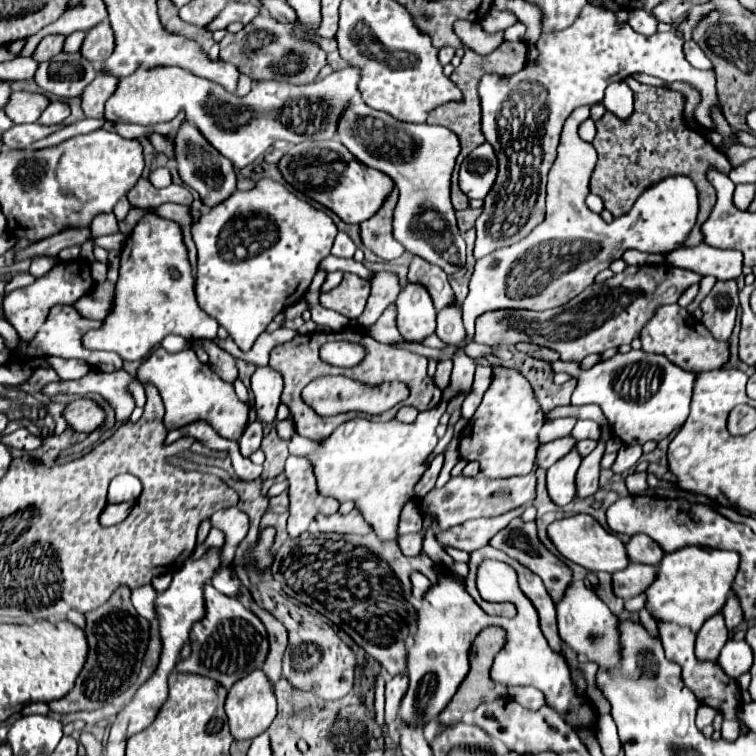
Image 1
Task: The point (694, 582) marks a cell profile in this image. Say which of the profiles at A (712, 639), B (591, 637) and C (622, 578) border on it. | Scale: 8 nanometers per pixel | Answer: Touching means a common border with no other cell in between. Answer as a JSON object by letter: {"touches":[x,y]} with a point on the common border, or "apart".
{"A":{"touches":[706,620]},"B":"apart","C":{"touches":[653,581]}}

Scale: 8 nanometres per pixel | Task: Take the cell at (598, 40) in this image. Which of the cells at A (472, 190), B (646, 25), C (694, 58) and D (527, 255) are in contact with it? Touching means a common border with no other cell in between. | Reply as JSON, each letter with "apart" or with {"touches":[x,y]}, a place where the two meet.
{"A":{"touches":[497,166]},"B":{"touches":[638,32]},"C":{"touches":[690,63]},"D":{"touches":[545,188]}}

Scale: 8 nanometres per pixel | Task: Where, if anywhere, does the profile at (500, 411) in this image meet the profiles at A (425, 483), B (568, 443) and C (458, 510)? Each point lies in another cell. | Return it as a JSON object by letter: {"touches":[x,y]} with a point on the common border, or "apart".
{"A":{"touches":[440,470]},"B":{"touches":[536,455]},"C":{"touches":[504,477]}}

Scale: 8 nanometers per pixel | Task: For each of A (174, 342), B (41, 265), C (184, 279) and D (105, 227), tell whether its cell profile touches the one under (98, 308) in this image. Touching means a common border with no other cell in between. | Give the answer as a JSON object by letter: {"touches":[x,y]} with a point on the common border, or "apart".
{"A":"apart","B":"apart","C":{"touches":[112,304]},"D":"apart"}

